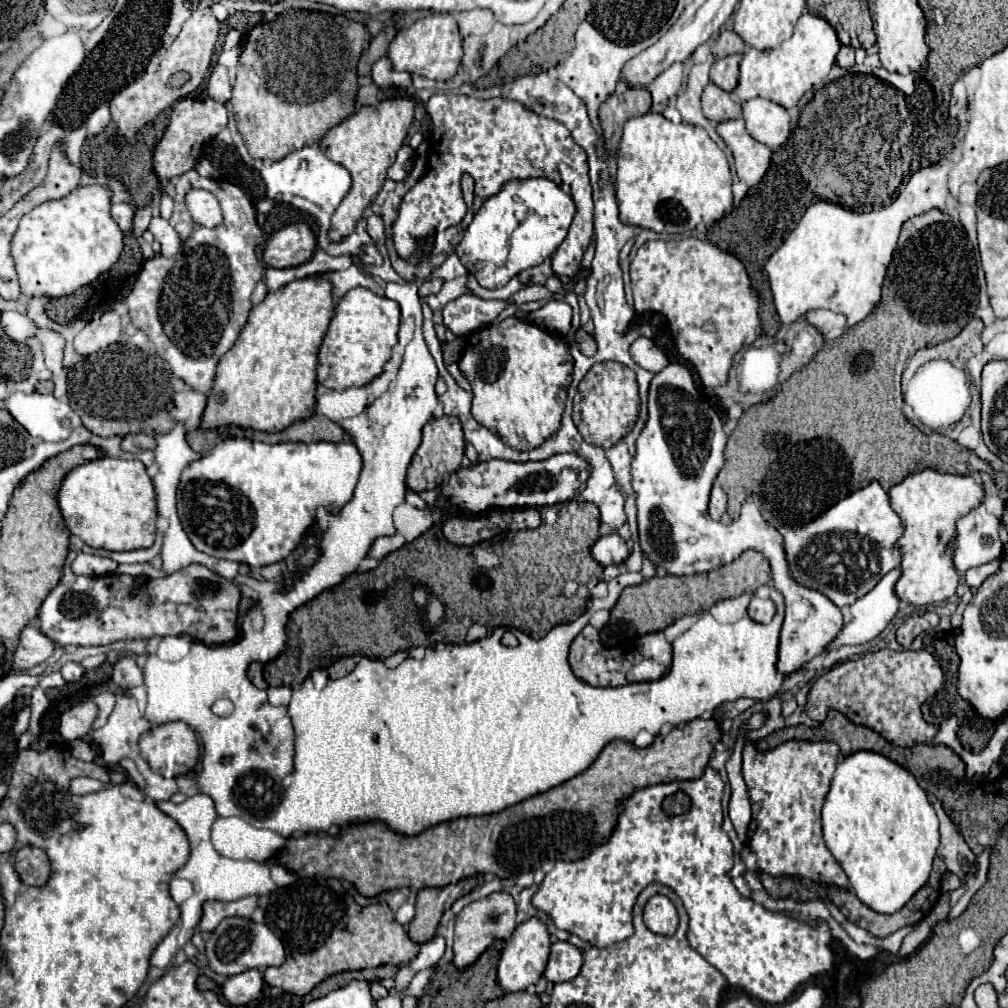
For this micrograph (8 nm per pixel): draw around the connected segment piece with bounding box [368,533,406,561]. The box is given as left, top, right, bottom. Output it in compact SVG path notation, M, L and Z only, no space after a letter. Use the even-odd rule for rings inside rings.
M390 535L390 537L378 537L376 541L374 541L374 545L372 545L372 549L370 549L370 557L374 557L374 559L378 559L378 561L382 561L388 553L394 553L394 551L398 551L400 547L404 547L404 543L406 543L406 539L402 537L402 535Z

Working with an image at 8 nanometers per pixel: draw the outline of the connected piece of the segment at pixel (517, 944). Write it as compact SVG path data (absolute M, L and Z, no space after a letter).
M538 917L522 921L516 927L516 931L512 933L510 941L504 945L502 957L498 961L498 981L500 981L502 989L508 991L508 993L514 993L514 991L526 989L528 985L536 985L540 975L544 973L544 965L548 961L550 945L552 945L550 943L550 933Z

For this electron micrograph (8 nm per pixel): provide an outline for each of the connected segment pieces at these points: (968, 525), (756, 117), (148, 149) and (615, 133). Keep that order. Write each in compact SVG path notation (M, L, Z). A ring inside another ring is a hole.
M982 505L956 521L954 567L958 573L1002 557L1004 547L998 539L998 525L998 517Z
M756 97L752 101L746 101L742 105L742 117L746 121L748 133L772 151L780 149L792 133L790 115L786 109L768 99Z
M166 113L158 115L158 119L150 125L146 125L138 135L136 135L136 143L134 145L126 145L122 143L120 149L114 149L114 145L108 141L110 135L116 135L116 127L114 123L110 123L100 135L96 137L88 137L84 147L82 147L82 169L88 173L88 175L114 175L116 179L120 179L130 197L132 197L132 203L134 203L134 209L142 209L146 207L148 203L152 203L152 185L148 181L158 181L156 175L152 175L152 149L156 147L156 141L162 139L162 133L168 125L168 117Z
M626 89L620 95L610 95L600 107L598 119L604 133L606 155L616 155L622 127L632 117L642 117L650 111L650 93L646 89Z

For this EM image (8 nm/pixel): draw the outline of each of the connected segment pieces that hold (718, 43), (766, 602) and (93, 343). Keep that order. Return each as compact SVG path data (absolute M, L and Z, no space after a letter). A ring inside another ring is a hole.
M722 29L712 45L714 57L728 57L734 53L744 53L744 51L746 51L744 41L734 31L728 31L728 29Z
M752 597L750 601L750 607L748 607L748 615L758 621L758 623L768 623L772 621L776 613L776 605L770 601L770 599L760 599L760 597Z
M108 311L100 315L98 319L92 319L86 323L86 327L76 335L74 349L78 355L90 355L100 349L108 349L112 343L120 337L120 317L114 311Z

